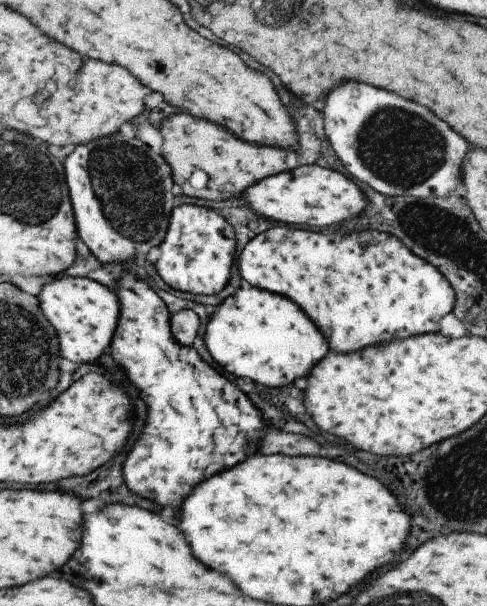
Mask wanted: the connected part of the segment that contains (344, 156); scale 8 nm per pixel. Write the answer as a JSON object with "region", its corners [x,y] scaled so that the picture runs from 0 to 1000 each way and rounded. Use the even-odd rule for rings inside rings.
{"region":[[[706,134],[696,140],[684,140],[676,147],[676,153],[663,160],[663,186],[661,208],[671,223],[671,233],[678,236],[684,256],[698,266],[702,282],[721,292],[735,304],[760,314],[768,322],[844,322],[844,325],[873,325],[883,328],[887,325],[918,325],[926,318],[945,318],[947,312],[947,266],[951,266],[951,256],[963,249],[959,246],[959,236],[951,233],[951,226],[943,226],[934,216],[926,216],[910,200],[901,200],[881,180],[848,170],[848,167],[836,167],[811,153],[795,153],[786,147],[770,147],[762,140],[745,140],[745,137],[729,137],[729,134]]]}

